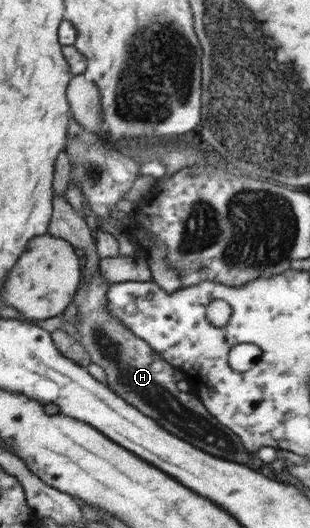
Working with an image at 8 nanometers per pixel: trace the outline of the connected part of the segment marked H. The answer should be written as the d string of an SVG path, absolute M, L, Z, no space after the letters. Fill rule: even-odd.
M100 269L94 273L92 281L88 281L88 284L83 282L73 299L78 316L71 322L81 336L82 348L88 352L92 362L106 372L108 387L174 436L188 441L209 455L259 469L261 463L255 454L244 448L237 434L212 417L195 395L176 387L178 381L174 379L174 366L108 313L106 306L110 286L112 284L101 276Z

